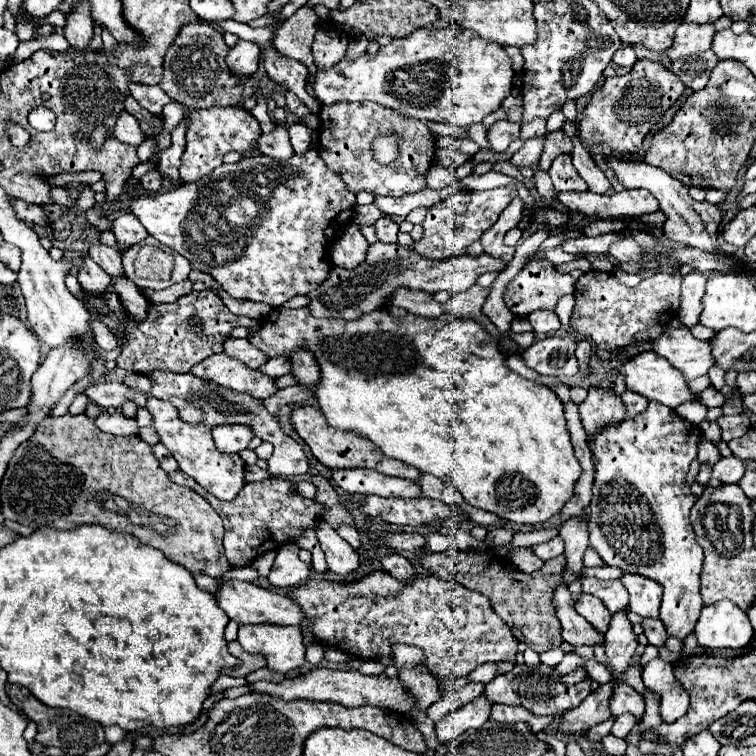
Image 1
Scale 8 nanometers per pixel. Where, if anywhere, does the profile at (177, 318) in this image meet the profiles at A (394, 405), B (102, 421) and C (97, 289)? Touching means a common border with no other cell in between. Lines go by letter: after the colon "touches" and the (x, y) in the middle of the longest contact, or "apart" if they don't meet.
A: touches (259, 328)
B: apart
C: touches (97, 296)

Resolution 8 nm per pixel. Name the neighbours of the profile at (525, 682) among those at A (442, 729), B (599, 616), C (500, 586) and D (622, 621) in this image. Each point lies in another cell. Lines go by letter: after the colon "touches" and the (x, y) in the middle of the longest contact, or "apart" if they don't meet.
A: touches (488, 699)
B: apart
C: apart
D: apart

